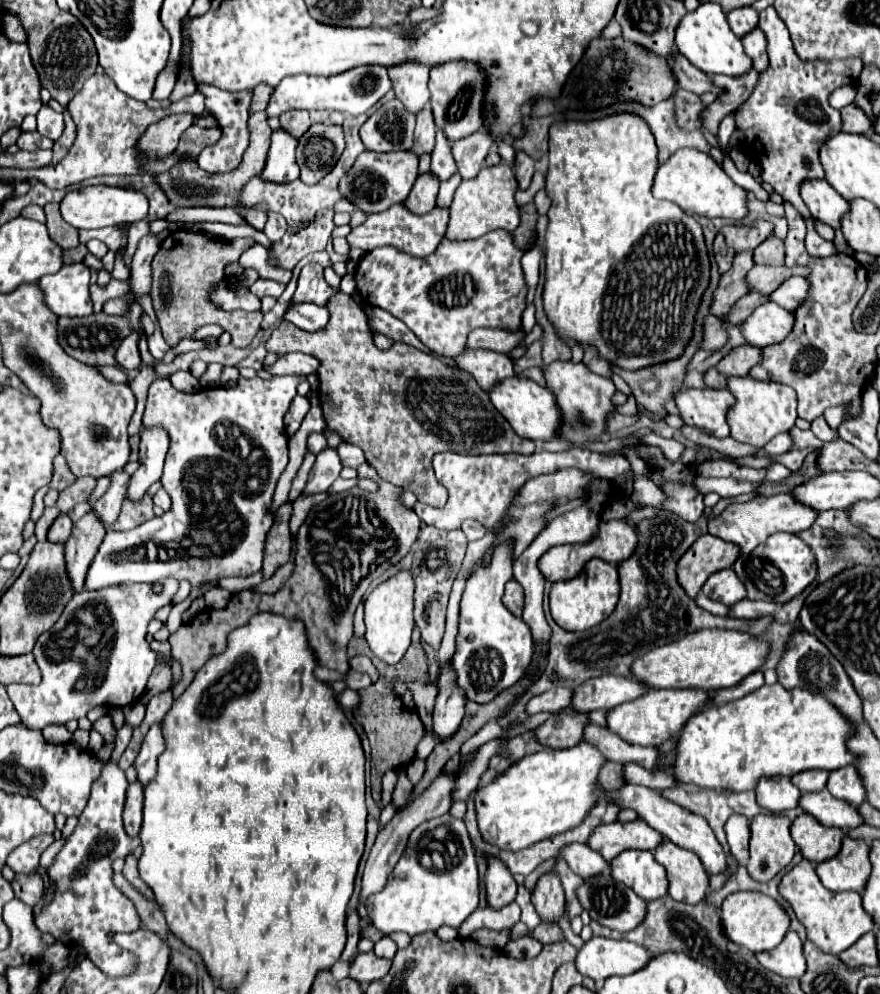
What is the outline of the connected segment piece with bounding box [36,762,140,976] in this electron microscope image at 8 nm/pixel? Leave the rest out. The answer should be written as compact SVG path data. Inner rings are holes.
M106 762L102 774L92 784L88 806L80 814L74 834L66 840L64 848L56 856L56 862L48 868L50 880L56 882L54 900L36 916L40 932L50 932L62 944L78 942L80 952L86 952L86 956L110 976L132 972L136 958L130 952L120 950L114 942L108 942L106 934L132 932L140 928L140 916L134 902L112 882L112 862L120 856L128 856L140 844L140 840L132 840L122 826L126 788L128 782L118 764Z

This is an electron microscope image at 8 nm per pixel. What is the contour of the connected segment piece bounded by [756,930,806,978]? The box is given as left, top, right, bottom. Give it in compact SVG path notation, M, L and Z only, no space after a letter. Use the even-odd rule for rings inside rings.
M790 930L776 948L756 954L756 958L764 964L764 968L786 978L802 978L806 972L802 940L794 930Z

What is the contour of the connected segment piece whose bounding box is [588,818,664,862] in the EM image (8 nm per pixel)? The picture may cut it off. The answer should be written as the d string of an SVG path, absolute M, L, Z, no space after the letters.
M632 820L632 822L612 822L612 824L600 824L590 840L588 846L596 852L600 852L608 862L616 858L620 852L636 848L636 850L656 850L664 840L664 834L650 828L644 820Z

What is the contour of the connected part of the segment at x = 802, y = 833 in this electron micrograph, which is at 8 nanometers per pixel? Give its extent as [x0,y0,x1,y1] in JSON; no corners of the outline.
[792,814,844,864]

